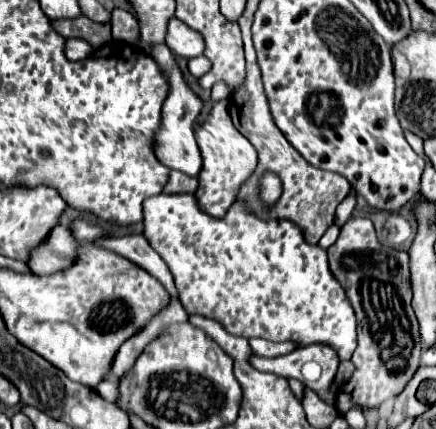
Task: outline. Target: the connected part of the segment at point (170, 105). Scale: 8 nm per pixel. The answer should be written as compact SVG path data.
M155 44L151 48L151 56L161 66L161 72L165 74L167 84L169 84L169 94L167 94L167 98L163 102L163 128L159 130L159 136L171 136L171 138L167 138L167 140L163 140L159 144L159 150L157 150L159 152L159 160L163 160L163 164L167 164L169 168L179 170L179 172L183 172L187 176L199 176L203 160L201 160L199 146L195 142L193 122L195 122L197 114L201 112L201 108L205 106L205 102L187 84L185 74L181 72L181 68L179 68L173 52L165 44Z

